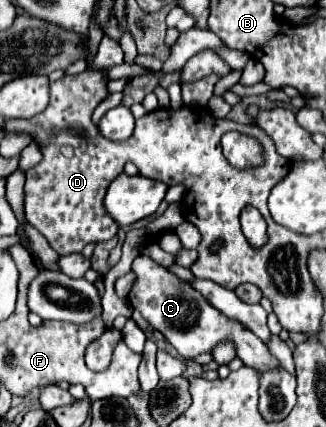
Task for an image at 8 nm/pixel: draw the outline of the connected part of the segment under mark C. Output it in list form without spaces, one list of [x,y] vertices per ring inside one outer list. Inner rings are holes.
[[[137,255],[133,261],[133,273],[135,283],[127,295],[129,305],[137,309],[153,329],[161,331],[183,357],[193,359],[201,353],[211,353],[213,345],[219,345],[221,341],[233,341],[233,345],[237,345],[237,357],[247,367],[273,369],[279,365],[259,337],[255,337],[239,321],[231,321],[219,309],[213,309],[213,305],[209,305],[201,293],[197,293],[187,281],[177,279],[175,273],[169,273],[167,267],[157,265],[147,255]]]

